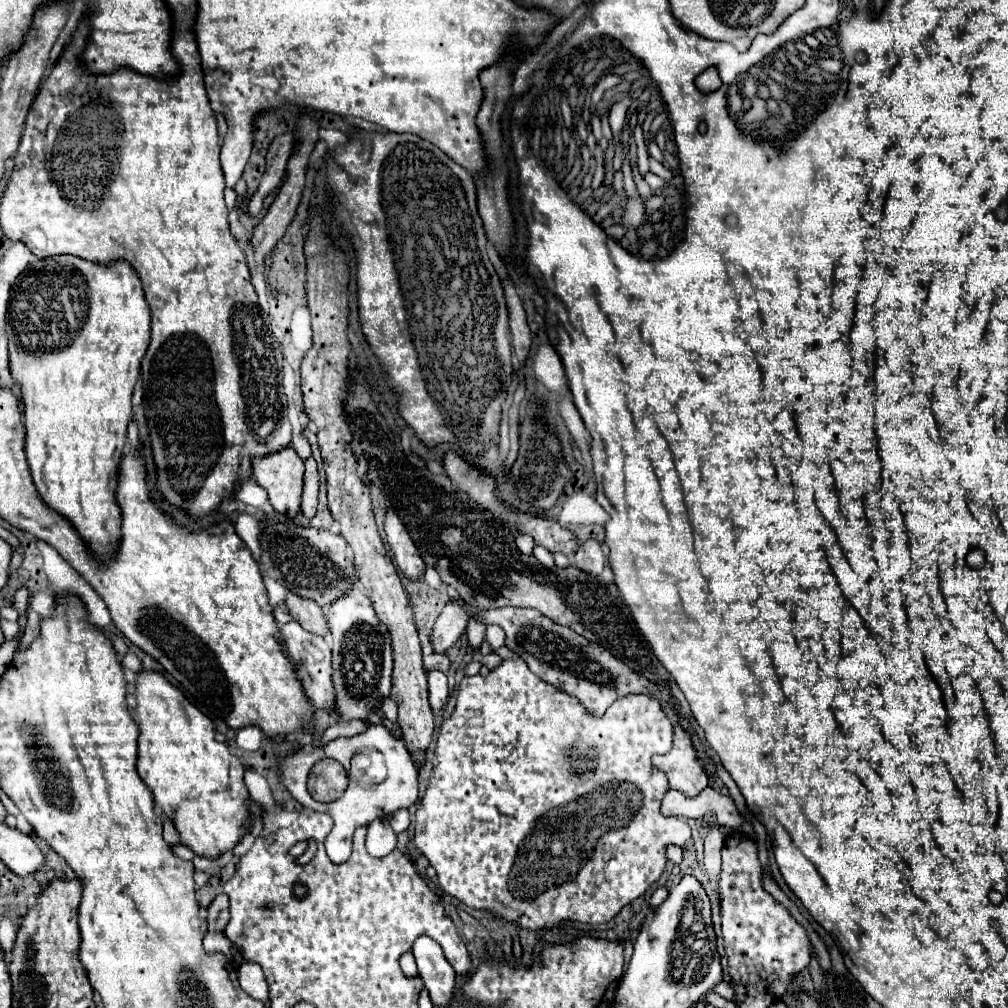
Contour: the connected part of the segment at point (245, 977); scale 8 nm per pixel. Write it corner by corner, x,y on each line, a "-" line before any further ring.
242,960
242,964
238,966
238,978
240,978
240,986
244,992
248,992
248,996
264,1002
268,1000
268,986
266,986
266,978
262,974
262,968
250,960

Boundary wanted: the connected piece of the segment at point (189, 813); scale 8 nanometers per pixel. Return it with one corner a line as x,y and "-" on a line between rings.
142,670
136,678
136,718
138,718
138,774
144,784
152,790
154,802
166,812
166,816
174,822
180,832
182,844
194,850
198,856
220,856
232,850
238,840
244,836
244,822
248,818
246,796
248,790
244,786
244,766
240,758
234,756
226,744
216,742
214,722
202,714
174,684
170,684
160,672

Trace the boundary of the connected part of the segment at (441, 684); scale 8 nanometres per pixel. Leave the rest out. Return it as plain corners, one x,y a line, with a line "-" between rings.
438,670
428,672
428,692
430,692
428,696
430,706
434,712
438,712
448,698
448,680
444,672
438,672

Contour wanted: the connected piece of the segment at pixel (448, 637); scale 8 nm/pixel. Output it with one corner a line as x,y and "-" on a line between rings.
448,602
442,614
438,616
438,622
434,624
430,636
430,644
434,652
442,654
448,648
452,648
452,644
464,634
466,622
468,622
468,614
456,602

